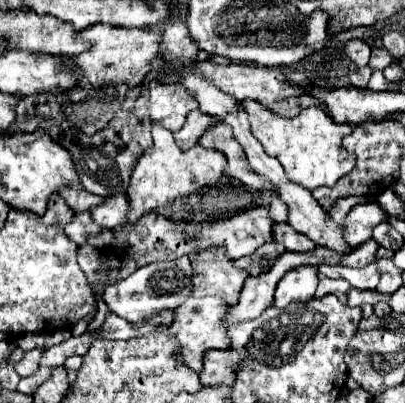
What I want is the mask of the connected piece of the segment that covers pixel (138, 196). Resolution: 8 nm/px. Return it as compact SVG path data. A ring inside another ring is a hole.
M153 126L153 148L139 158L131 174L131 184L127 188L127 198L131 202L129 222L139 220L143 214L155 212L163 204L173 202L173 198L185 198L201 190L203 186L217 184L225 176L225 166L225 154L201 146L193 146L191 150L183 152L173 142L173 134L169 130L165 130L163 126Z

